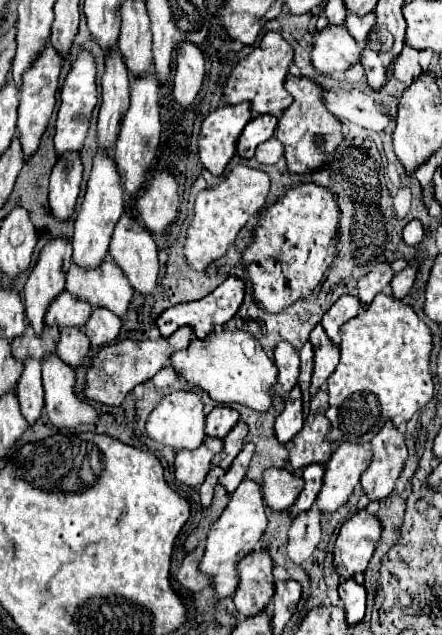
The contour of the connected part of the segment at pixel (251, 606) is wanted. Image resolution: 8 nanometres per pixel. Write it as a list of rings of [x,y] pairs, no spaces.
[[[265,549],[251,551],[241,559],[239,573],[241,573],[241,589],[237,589],[233,601],[241,615],[251,617],[269,605],[275,583],[273,583],[273,561],[269,559],[269,553]]]

